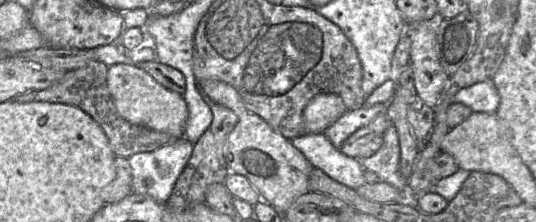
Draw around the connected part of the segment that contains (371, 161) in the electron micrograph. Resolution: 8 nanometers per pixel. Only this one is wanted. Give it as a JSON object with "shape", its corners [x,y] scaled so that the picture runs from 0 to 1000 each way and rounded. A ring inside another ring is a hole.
{"shape":[[[728,563],[713,622],[715,649],[709,671],[672,730],[679,761],[700,775],[711,815],[754,860],[759,806],[744,770],[746,662],[739,577]]]}

